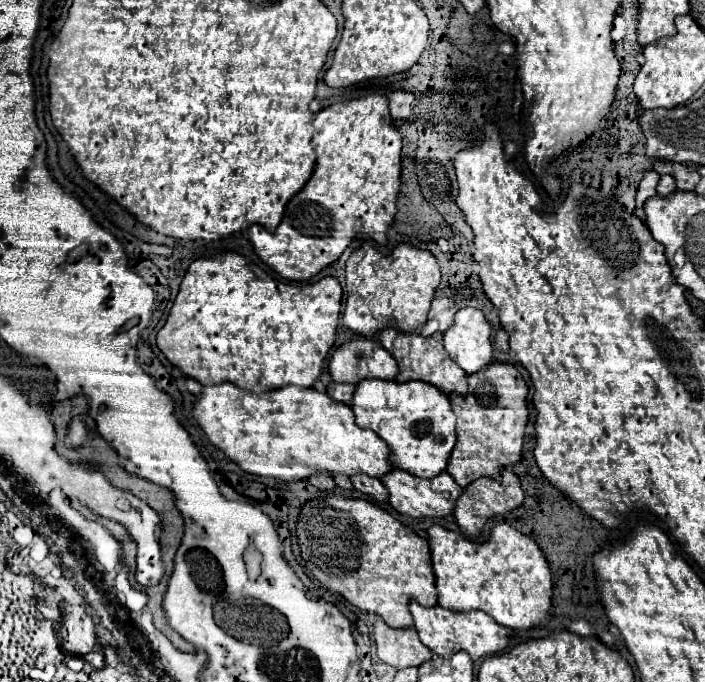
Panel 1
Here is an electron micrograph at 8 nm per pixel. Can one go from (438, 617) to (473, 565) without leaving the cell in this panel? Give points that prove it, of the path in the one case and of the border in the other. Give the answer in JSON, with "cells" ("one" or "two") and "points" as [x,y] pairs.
{"cells":"two","points":[[438,605],[455,612],[480,610],[492,616],[501,626],[507,627],[512,632]]}

